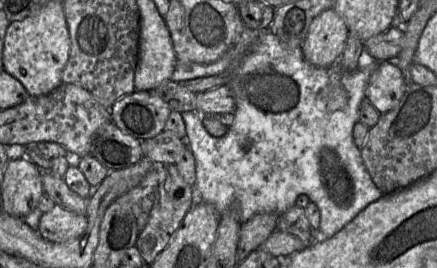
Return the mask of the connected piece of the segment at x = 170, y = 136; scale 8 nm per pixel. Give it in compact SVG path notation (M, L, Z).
M163 130L153 138L140 140L143 158L154 164L175 164L187 146L186 141L178 138L173 132Z

